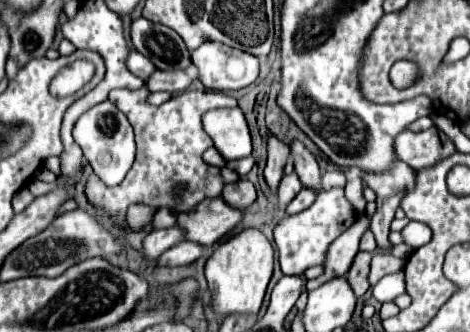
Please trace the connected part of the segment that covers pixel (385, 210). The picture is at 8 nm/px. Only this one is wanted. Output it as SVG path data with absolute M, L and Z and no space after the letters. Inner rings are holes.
M395 162L395 168L391 172L381 174L367 174L361 172L361 178L367 182L367 186L377 194L377 210L371 216L371 232L381 248L391 246L389 236L389 224L393 220L393 212L399 208L405 192L411 192L417 184L415 180L417 172L407 166L405 162Z

